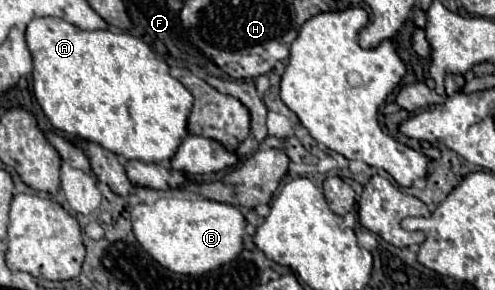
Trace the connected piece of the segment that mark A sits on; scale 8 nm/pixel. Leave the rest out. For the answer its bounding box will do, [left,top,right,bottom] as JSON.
[26,17,194,163]

